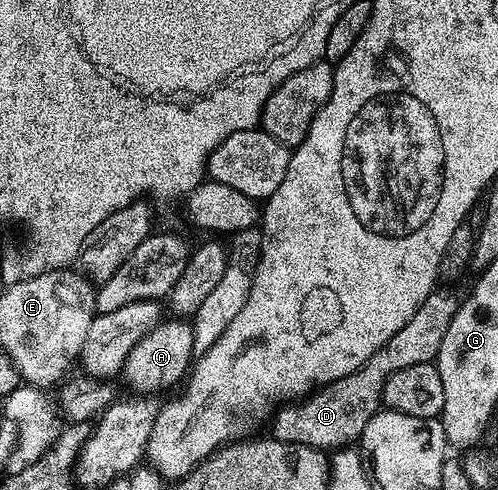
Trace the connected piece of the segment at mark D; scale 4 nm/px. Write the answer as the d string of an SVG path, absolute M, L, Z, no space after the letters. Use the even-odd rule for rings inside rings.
M434 290L428 298L411 314L411 318L382 348L375 350L357 372L347 374L330 384L316 389L300 402L286 403L272 413L273 430L271 436L285 443L302 444L320 450L336 450L360 441L367 422L382 407L384 384L396 371L409 366L436 361L439 346L451 326L459 307L459 296L453 292Z

